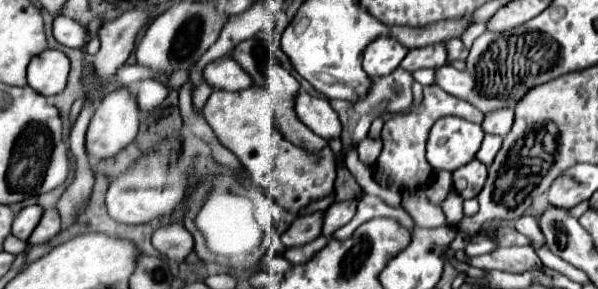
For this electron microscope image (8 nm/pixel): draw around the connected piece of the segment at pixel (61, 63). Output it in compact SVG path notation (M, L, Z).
M46 49L40 55L36 55L28 65L28 85L44 95L58 95L66 87L70 71L70 61L62 51Z

